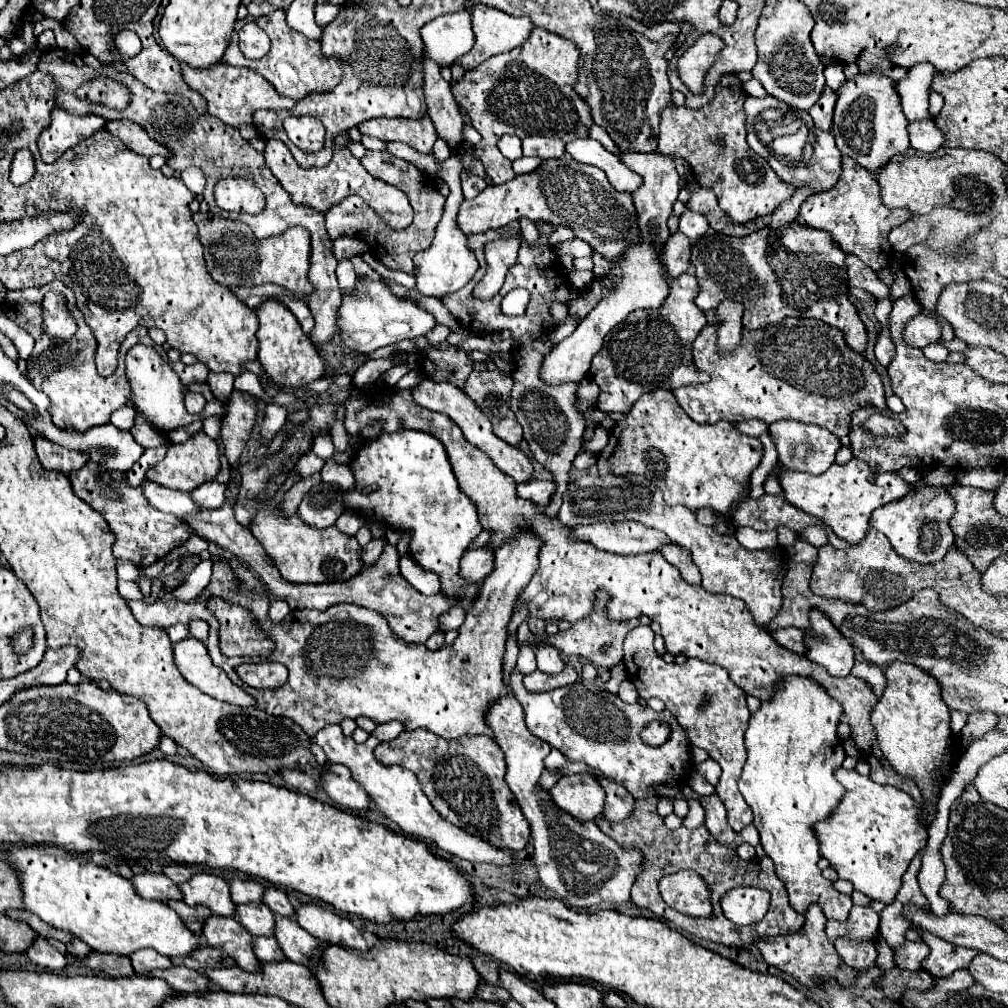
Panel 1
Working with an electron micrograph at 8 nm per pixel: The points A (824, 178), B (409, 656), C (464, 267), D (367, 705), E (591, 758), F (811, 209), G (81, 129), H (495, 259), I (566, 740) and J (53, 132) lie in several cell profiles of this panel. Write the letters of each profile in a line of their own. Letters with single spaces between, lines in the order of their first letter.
A
B D
C
E I
F
G J
H

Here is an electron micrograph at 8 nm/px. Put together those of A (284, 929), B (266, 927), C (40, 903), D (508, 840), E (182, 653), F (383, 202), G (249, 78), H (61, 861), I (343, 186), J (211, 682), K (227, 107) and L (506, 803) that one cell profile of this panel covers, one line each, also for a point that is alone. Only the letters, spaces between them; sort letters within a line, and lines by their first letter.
A
B
C H
D L
E J
F I
G K

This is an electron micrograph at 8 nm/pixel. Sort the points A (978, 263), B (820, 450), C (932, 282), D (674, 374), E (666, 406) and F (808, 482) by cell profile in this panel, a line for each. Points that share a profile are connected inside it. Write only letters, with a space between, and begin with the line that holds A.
A C
B
D
E
F

